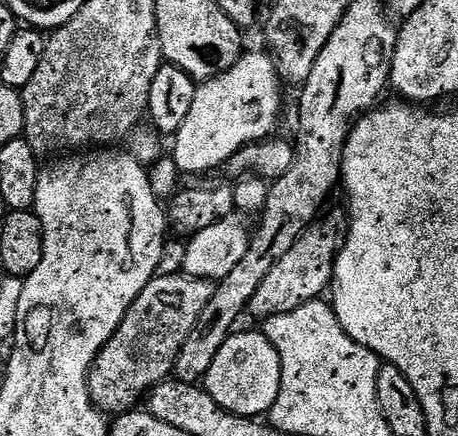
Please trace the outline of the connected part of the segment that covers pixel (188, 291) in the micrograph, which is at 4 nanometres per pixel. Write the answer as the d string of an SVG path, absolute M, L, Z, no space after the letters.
M182 272L164 274L155 276L144 288L144 292L140 292L140 296L124 316L120 328L106 347L98 353L98 359L90 369L90 398L107 416L118 414L121 410L133 411L133 406L138 401L139 405L154 387L167 381L174 374L174 365L180 356L180 350L184 348L184 340L188 340L192 328L198 326L204 308L208 308L208 300L212 300L216 286L207 278L192 278Z

